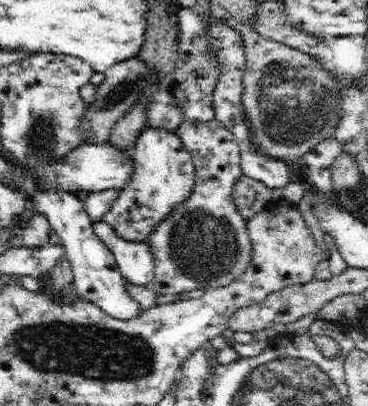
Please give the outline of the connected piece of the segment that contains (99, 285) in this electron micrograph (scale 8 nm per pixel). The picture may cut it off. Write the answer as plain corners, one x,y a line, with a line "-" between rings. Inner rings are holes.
40,189
28,197
34,202
36,211
44,215
51,229
61,237
61,245
71,264
74,286
80,299
96,304
106,315
114,319
134,319
142,313
142,306
130,297
125,287
115,256
96,234
94,224
87,213
85,204
74,191
61,189

